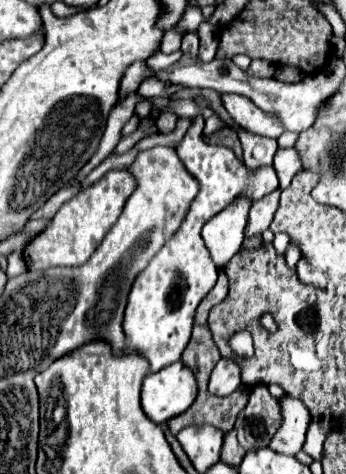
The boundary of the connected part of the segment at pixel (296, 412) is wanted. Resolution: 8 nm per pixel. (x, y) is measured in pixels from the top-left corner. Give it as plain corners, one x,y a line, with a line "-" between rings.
284,396
280,400
282,404
282,426
278,428
278,432
274,434
272,442
270,442
270,448
280,452
280,454
298,454
304,446
304,440
306,440
306,430
308,430
308,424
310,424
310,412
308,408
296,400
296,398
290,398
290,396

